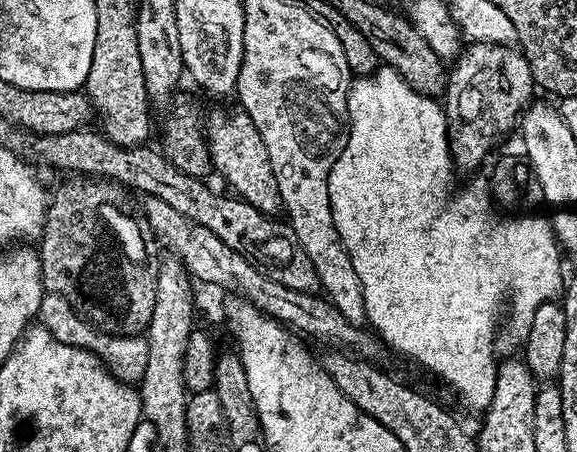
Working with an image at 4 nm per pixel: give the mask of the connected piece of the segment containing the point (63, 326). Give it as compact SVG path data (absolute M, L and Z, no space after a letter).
M45 293L38 315L39 325L45 326L54 336L54 340L62 340L62 344L70 344L74 348L90 350L100 357L100 361L108 367L108 371L125 384L139 384L146 372L146 360L149 359L147 340L144 336L124 338L120 334L108 334L89 324L85 318L74 309L66 296Z

